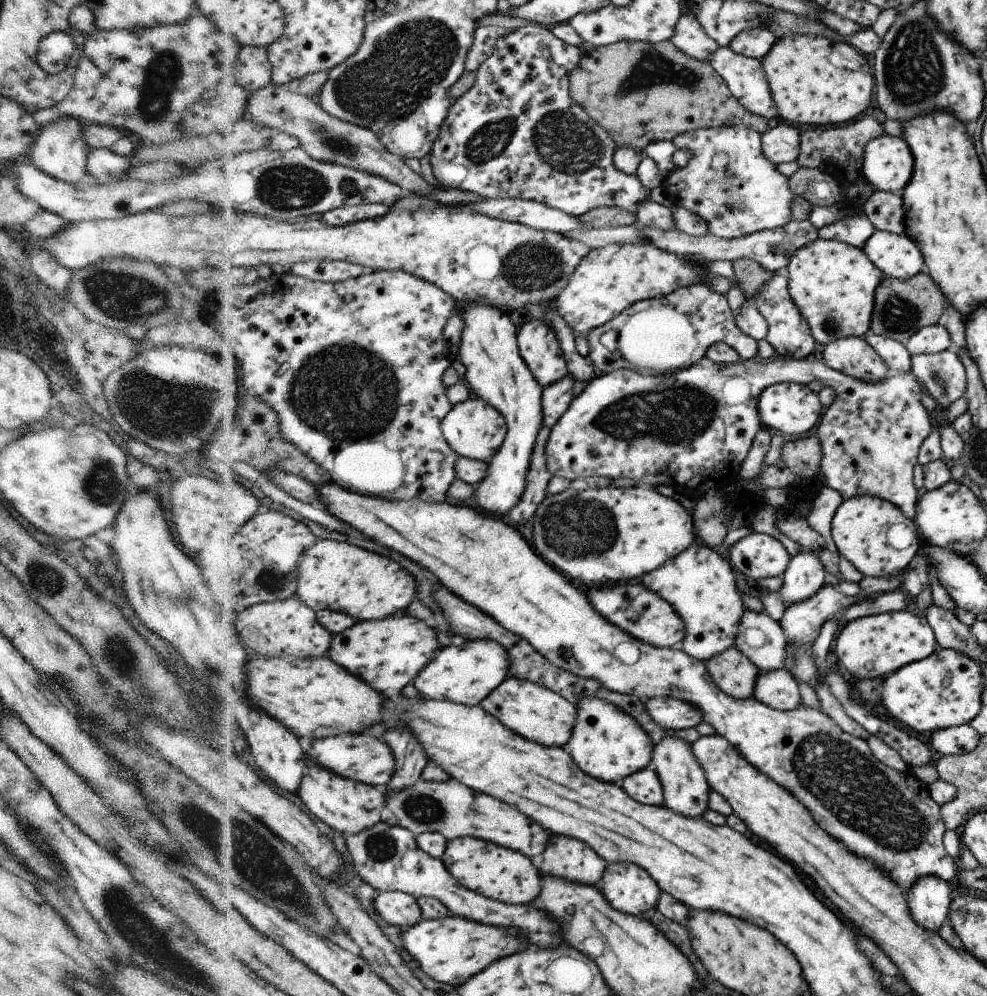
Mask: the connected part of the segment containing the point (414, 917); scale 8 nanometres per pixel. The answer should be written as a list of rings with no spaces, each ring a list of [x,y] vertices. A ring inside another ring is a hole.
[[[386,891],[376,898],[374,906],[384,920],[401,928],[413,927],[425,919],[419,899],[404,891]]]

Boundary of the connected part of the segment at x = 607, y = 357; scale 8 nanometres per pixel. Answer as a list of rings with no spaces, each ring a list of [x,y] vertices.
[[[698,283],[692,287],[682,287],[669,295],[644,299],[634,303],[615,316],[608,323],[593,328],[586,336],[590,344],[591,362],[602,374],[610,374],[618,369],[638,368],[638,373],[646,376],[664,376],[674,371],[692,367],[704,354],[708,354],[708,346],[713,346],[718,341],[726,341],[726,344],[737,349],[742,359],[754,359],[758,355],[758,343],[751,336],[744,334],[734,318],[732,309],[725,294],[714,292],[708,286]]]

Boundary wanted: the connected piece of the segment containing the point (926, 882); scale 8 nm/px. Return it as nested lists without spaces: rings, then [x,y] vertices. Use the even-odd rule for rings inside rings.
[[[924,875],[907,892],[909,908],[917,924],[938,932],[949,918],[948,908],[953,902],[950,884],[938,875]]]

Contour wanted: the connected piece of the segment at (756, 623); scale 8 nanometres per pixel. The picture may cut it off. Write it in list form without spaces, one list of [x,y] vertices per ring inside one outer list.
[[[749,609],[742,615],[741,622],[734,646],[757,665],[760,673],[782,669],[790,642],[781,624],[764,610],[756,612]]]

